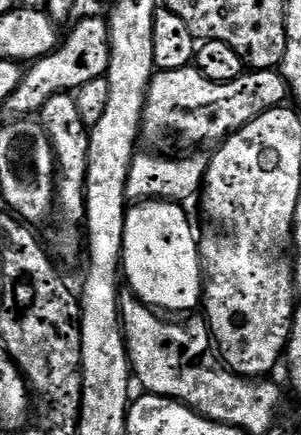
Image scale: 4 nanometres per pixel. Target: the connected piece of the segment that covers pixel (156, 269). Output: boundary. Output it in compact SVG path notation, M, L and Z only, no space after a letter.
M138 202L126 209L123 228L121 261L124 277L129 277L128 289L146 306L173 316L184 315L181 314L184 310L193 310L196 306L198 309L203 302L203 254L201 258L201 250L197 247L197 234L189 223L189 214L185 209L179 202Z

